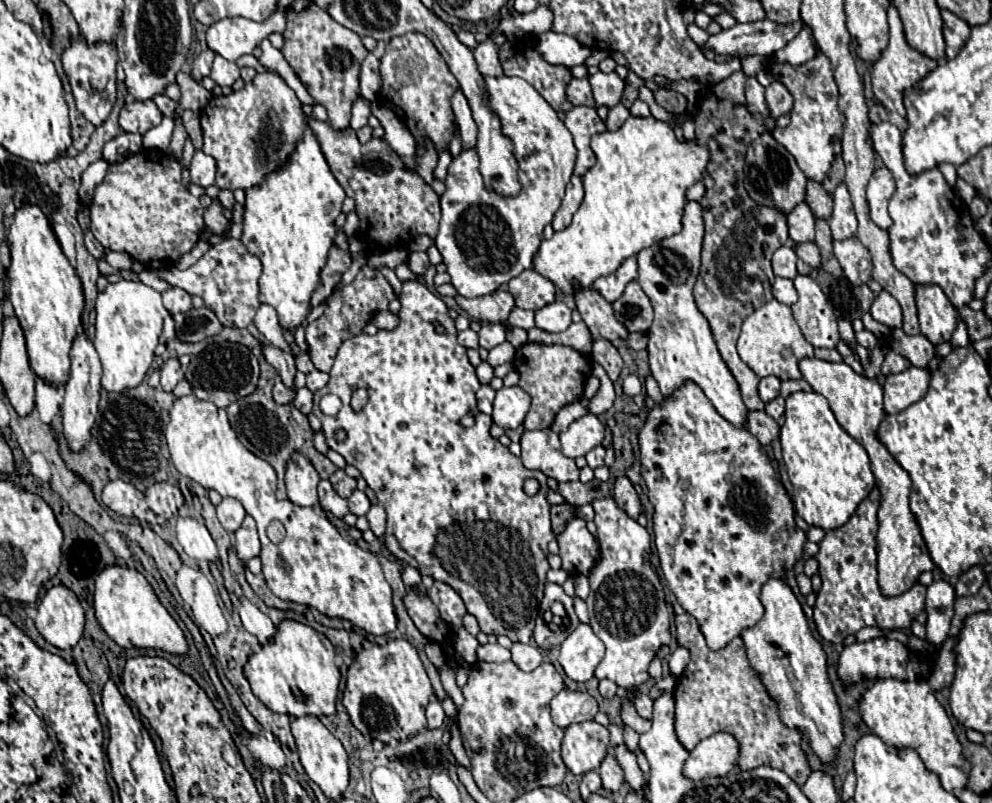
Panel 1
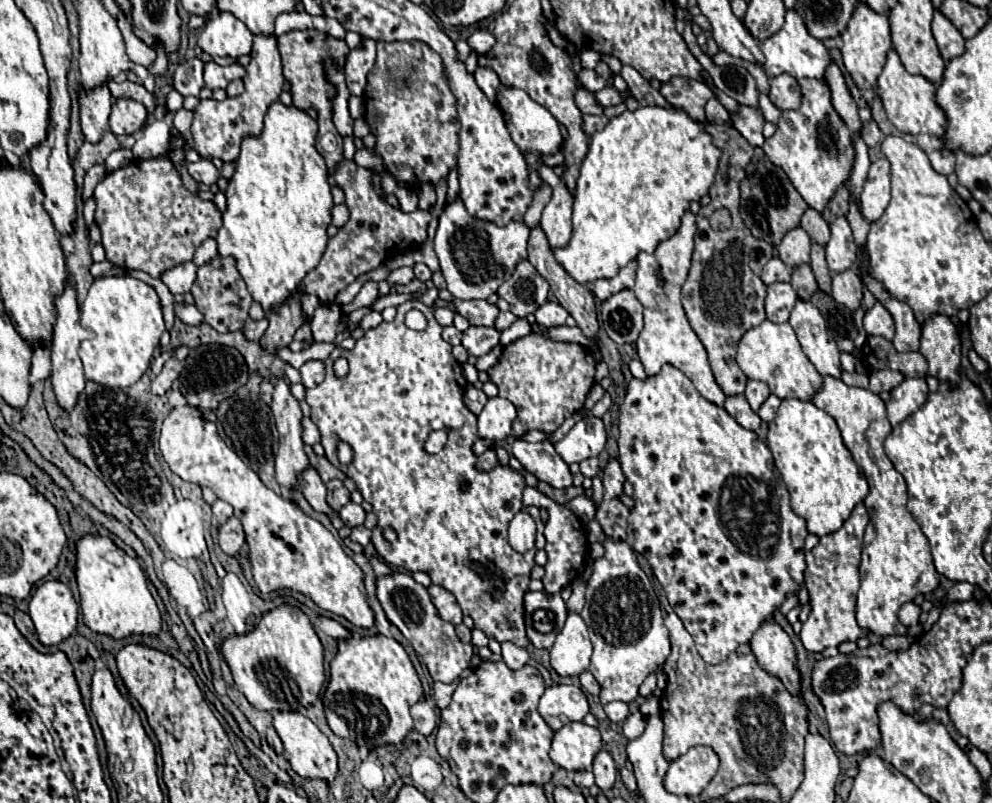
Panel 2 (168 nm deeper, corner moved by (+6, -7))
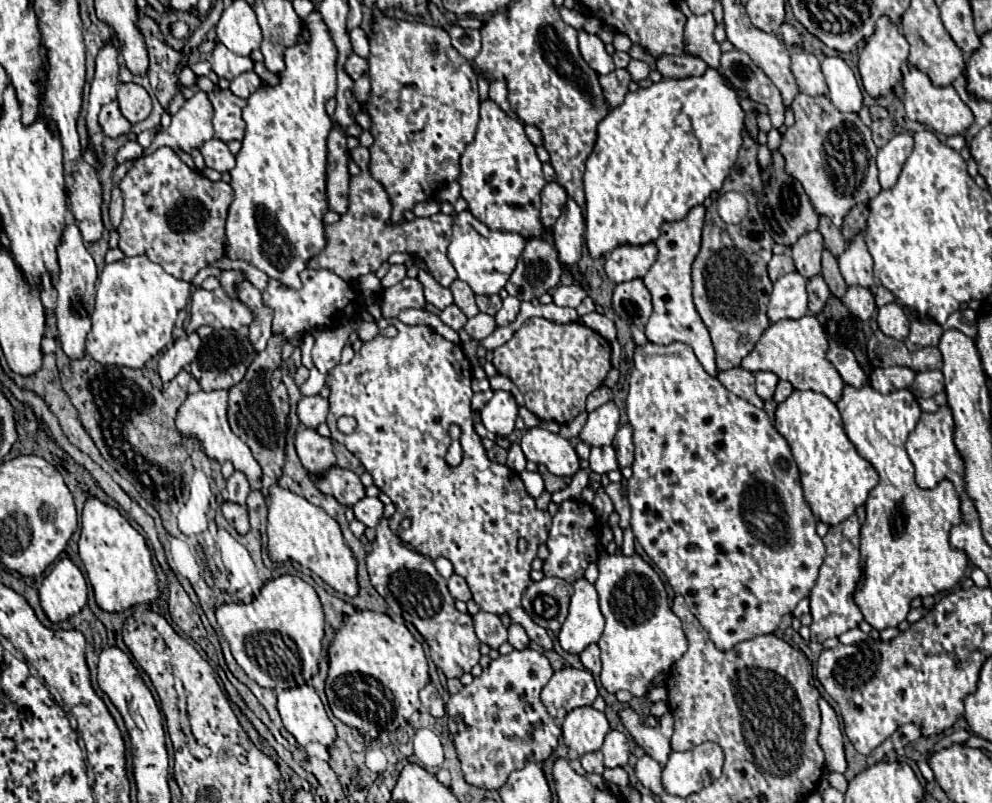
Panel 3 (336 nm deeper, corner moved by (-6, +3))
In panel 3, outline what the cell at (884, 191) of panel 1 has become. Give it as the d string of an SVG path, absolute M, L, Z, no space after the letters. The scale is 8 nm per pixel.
M907 131L893 135L889 139L889 143L879 149L877 169L879 169L881 189L889 189L889 187L893 187L893 183L897 183L903 163L907 161L911 151L913 151L913 135Z

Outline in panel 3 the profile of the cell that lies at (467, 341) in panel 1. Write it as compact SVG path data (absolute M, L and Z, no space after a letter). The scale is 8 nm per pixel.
M449 305L449 307L445 307L445 309L441 311L439 317L441 317L441 321L443 321L445 325L453 327L455 331L461 329L461 327L467 323L467 317L463 315L463 311L461 311L457 305Z

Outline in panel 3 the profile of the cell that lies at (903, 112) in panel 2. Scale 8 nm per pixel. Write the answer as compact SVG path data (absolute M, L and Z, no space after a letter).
M909 67L907 73L903 73L903 87L905 87L905 111L911 121L919 121L927 127L931 127L935 133L943 135L961 135L963 131L969 129L969 125L975 121L971 109L961 101L957 91L953 87L933 87L929 77L919 71Z

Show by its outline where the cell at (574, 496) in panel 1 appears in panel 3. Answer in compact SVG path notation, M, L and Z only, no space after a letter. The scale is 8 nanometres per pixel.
M539 467L539 475L541 475L543 481L545 481L545 491L547 491L547 493L555 493L555 491L561 491L561 489L567 487L567 481L565 481L565 479L561 479L561 477L545 471L545 467Z

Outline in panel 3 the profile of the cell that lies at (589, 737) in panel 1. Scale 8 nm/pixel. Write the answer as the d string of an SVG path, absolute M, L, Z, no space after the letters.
M577 707L565 715L563 739L565 745L579 755L597 751L609 733L607 717L593 707Z

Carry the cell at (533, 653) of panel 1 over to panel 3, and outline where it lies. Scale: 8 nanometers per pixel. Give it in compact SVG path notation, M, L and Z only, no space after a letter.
M515 623L509 625L509 643L515 649L525 649L529 645L529 637L521 625L515 625Z

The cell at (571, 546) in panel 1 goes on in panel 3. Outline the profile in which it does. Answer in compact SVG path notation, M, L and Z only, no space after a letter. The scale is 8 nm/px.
M581 499L563 501L559 505L557 515L553 517L551 531L549 531L549 537L545 541L545 545L549 549L549 557L543 561L543 575L565 579L569 585L573 585L579 577L583 577L587 565L591 563L589 549L593 545L597 545L597 539L599 539L597 537L597 525L599 525L599 521L597 521L591 505L587 505Z

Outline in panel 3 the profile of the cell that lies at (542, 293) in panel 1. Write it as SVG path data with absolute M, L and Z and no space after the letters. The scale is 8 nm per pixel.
M529 239L505 289L519 301L533 301L557 287L559 275L561 263L555 247L543 239Z

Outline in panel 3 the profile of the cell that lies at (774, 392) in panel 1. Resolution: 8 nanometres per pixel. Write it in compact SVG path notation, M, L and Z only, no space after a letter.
M757 371L757 373L755 373L755 389L757 389L757 395L759 395L763 401L773 399L777 381L779 381L779 377L773 375L773 373L769 373L769 371Z

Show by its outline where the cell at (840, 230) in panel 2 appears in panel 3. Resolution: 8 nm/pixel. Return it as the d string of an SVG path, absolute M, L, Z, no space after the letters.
M857 233L855 239L847 245L845 253L839 257L839 269L849 287L873 287L873 259L865 247L863 235Z

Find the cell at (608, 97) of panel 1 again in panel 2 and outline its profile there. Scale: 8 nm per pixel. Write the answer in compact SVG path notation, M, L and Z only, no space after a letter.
M583 69L583 71L579 73L579 83L581 83L587 91L601 91L601 89L607 85L607 81L605 81L603 77L595 75L595 71L591 71L591 69Z

